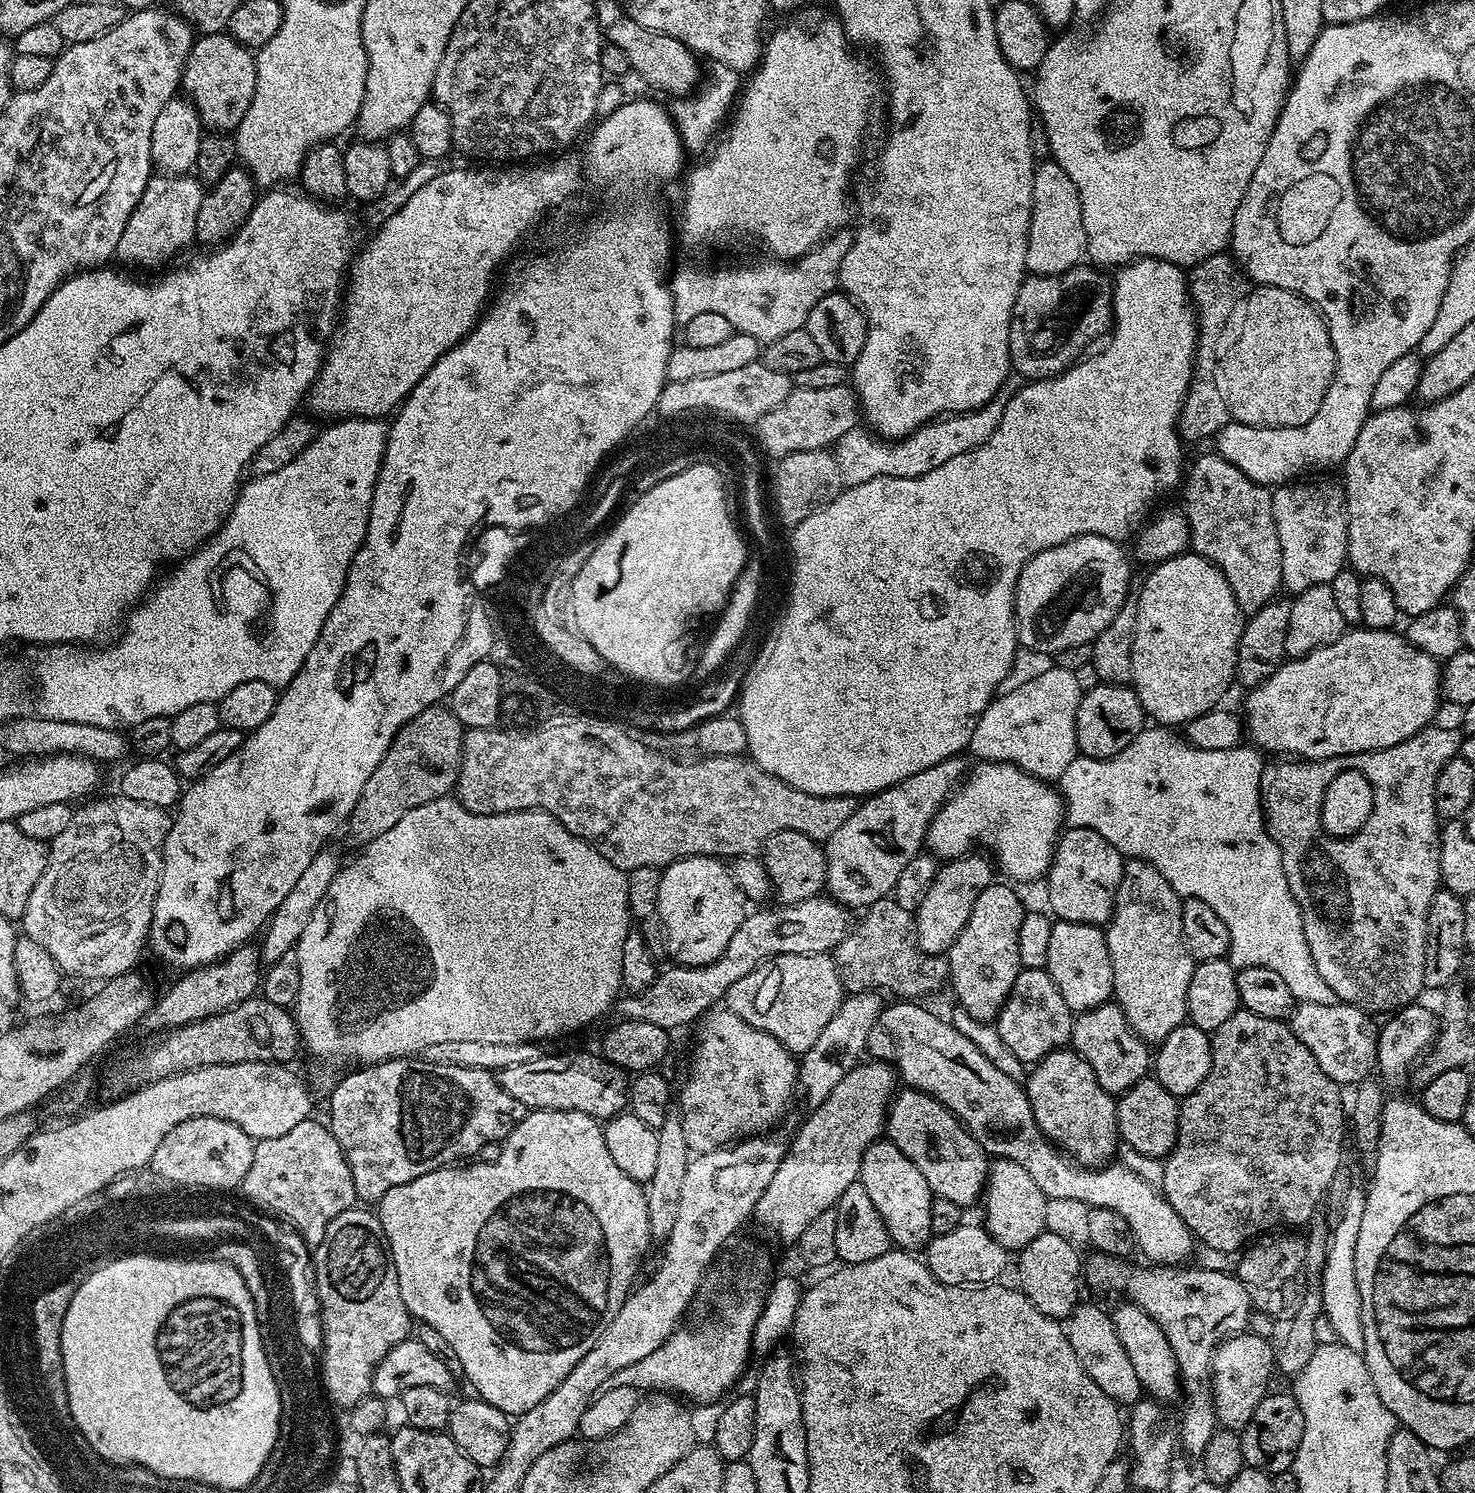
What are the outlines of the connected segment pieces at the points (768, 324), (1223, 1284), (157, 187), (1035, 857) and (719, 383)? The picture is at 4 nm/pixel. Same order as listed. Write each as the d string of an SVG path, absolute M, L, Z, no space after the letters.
M841 230L829 236L819 248L795 262L768 258L763 262L745 262L740 272L688 272L684 276L677 271L670 280L677 325L690 322L697 314L723 314L732 329L750 334L761 345L802 328L810 310L826 294L837 291L842 258L846 258L846 250L852 245L852 236L846 233Z
M1092 1254L1082 1264L1082 1276L1096 1292L1117 1292L1129 1304L1136 1304L1148 1312L1150 1318L1158 1324L1166 1334L1170 1346L1174 1350L1174 1358L1180 1367L1182 1392L1188 1401L1184 1404L1184 1417L1178 1420L1178 1444L1185 1448L1190 1455L1196 1458L1203 1457L1206 1442L1218 1431L1216 1411L1212 1405L1212 1389L1210 1387L1210 1373L1212 1370L1212 1355L1222 1340L1243 1332L1249 1327L1249 1320L1254 1311L1252 1299L1248 1296L1248 1289L1240 1281L1239 1276L1231 1271L1219 1272L1201 1266L1147 1266L1148 1268L1135 1268L1128 1264L1127 1259L1114 1256L1101 1256Z
M192 174L152 175L146 190L142 190L142 198L138 198L138 206L134 206L134 214L130 214L130 222L126 222L126 230L122 230L115 259L132 268L163 269L163 264L174 259L179 248L196 240L198 206L202 206L205 191L205 185Z
M985 760L975 765L977 768L965 775L961 785L952 793L944 805L938 810L938 814L930 822L926 848L931 855L947 862L957 860L959 856L967 856L972 848L981 840L990 853L995 867L1005 872L1007 879L1036 880L1047 877L1048 867L1052 865L1052 853L1056 850L1056 842L1062 835L1062 827L1066 817L1064 814L1063 799L1051 783L1039 780L1031 776L1029 772L1023 772L1013 764L1002 762L990 762Z
M757 362L750 366L741 366L739 370L732 372L714 374L711 378L690 378L690 382L668 380L658 398L655 411L663 417L667 413L679 412L690 405L700 405L723 409L725 414L731 412L733 417L738 416L739 420L758 420L760 416L770 414L770 410L782 406L793 387L793 377L778 374L778 370L770 370L770 366Z

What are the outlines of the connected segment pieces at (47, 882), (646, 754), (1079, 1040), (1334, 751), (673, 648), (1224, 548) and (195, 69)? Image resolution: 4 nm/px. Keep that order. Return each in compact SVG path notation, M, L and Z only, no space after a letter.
M115 795L105 800L89 799L73 811L70 826L50 841L48 865L30 894L30 902L26 902L23 935L38 942L65 977L81 976L84 980L103 982L131 972L137 967L140 947L145 947L148 939L170 816L165 809Z
M589 717L581 721L572 721L572 724L561 725L549 729L532 729L520 731L518 729L492 729L492 728L470 728L464 734L464 753L460 763L460 773L456 779L454 789L455 799L459 800L466 810L474 814L506 814L507 812L535 812L537 810L550 814L570 834L585 840L606 862L618 866L626 874L638 870L638 866L650 866L651 868L665 869L676 860L687 856L715 856L717 858L735 858L737 856L756 856L770 838L770 834L778 834L782 830L798 830L798 834L806 834L811 840L823 842L838 830L838 826L846 823L846 818L854 814L858 800L855 796L815 796L806 794L802 790L794 790L786 782L774 778L774 774L766 774L762 766L758 766L747 755L738 756L709 756L701 759L701 764L683 764L680 760L671 760L652 748L647 748L640 740L627 736L623 727L616 725L608 728L609 720Z
M1109 1002L1094 1010L1079 1013L1072 1021L1072 1051L1094 1070L1094 1078L1098 1078L1098 1086L1102 1090L1119 1094L1130 1090L1139 1080L1145 1079L1150 1072L1150 1048L1126 1022L1126 1014L1120 1005Z
M1363 626L1353 627L1345 631L1342 638L1334 643L1326 645L1325 648L1314 650L1305 656L1285 659L1266 682L1262 682L1257 688L1251 689L1244 700L1244 712L1242 720L1246 725L1246 736L1249 741L1261 753L1277 752L1280 758L1299 758L1303 761L1329 760L1335 756L1356 756L1360 752L1377 752L1390 746L1398 746L1406 738L1418 734L1422 729L1429 727L1436 716L1436 707L1442 704L1442 668L1441 665L1430 654L1418 650L1413 644L1409 644L1407 635L1396 633L1396 630L1385 630L1382 628L1365 628Z
M708 464L689 465L681 473L658 482L652 490L637 495L634 499L636 501L632 505L629 503L623 509L620 521L603 536L597 548L590 554L590 558L586 559L586 564L578 570L578 574L572 581L574 618L581 624L582 631L588 632L588 637L596 643L598 648L604 651L604 655L612 659L611 665L617 673L625 672L626 675L633 676L636 680L645 680L648 684L678 683L684 676L684 660L680 657L680 651L683 650L684 644L680 639L683 638L688 623L699 612L714 611L713 613L715 613L717 609L728 603L728 596L731 594L735 580L738 579L746 563L746 540L743 535L740 537L740 532L736 529L731 514L728 513L728 500L724 497L724 492L726 492L726 485L718 469Z
M1213 454L1213 456L1200 456L1192 464L1192 469L1187 469L1186 475L1182 480L1182 489L1184 488L1184 504L1182 503L1182 511L1186 519L1188 519L1188 538L1190 548L1195 555L1205 556L1207 560L1215 566L1218 571L1224 575L1226 582L1230 586L1230 590L1234 594L1234 602L1238 602L1241 613L1251 614L1262 610L1262 606L1266 606L1271 600L1277 599L1278 593L1282 588L1282 546L1278 542L1278 530L1274 526L1274 506L1272 505L1272 492L1267 487L1258 482L1254 482L1250 478L1246 478L1246 474L1242 474L1242 470L1238 470L1238 466L1234 466L1225 456Z
M210 32L201 35L193 43L190 54L184 63L184 73L180 75L180 88L183 95L198 110L201 125L212 134L235 133L236 127L242 122L242 118L246 118L246 110L250 110L255 85L256 58L253 49L238 43L233 36L224 32Z

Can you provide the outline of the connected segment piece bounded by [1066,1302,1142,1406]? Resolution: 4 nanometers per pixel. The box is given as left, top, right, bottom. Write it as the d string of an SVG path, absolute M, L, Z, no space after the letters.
M1081 1302L1066 1318L1066 1331L1070 1346L1074 1346L1074 1354L1078 1354L1078 1362L1082 1362L1086 1374L1098 1382L1102 1394L1120 1406L1131 1406L1141 1399L1138 1374L1134 1374L1130 1357L1126 1355L1122 1342L1118 1342L1118 1330L1114 1330L1114 1322L1107 1311L1103 1312L1096 1304Z

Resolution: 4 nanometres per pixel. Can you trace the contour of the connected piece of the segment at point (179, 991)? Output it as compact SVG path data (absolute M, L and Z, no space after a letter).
M241 946L236 948L233 952L231 952L228 956L225 956L222 960L216 960L213 964L204 964L200 968L194 968L183 973L184 976L181 980L176 980L172 985L168 988L168 993L165 994L164 997L157 999L155 1003L153 1003L152 1008L144 1015L144 1019L142 1021L143 1027L148 1027L148 1030L167 1030L169 1028L177 1028L178 1026L182 1026L183 1024L189 1024L190 1022L198 1022L202 1018L210 1018L214 1014L218 1014L219 1012L227 1012L228 1009L233 1008L234 1006L238 1006L242 1002L246 1002L247 1000L253 999L257 995L258 989L262 984L262 961L260 958L260 950L259 947L256 946Z

